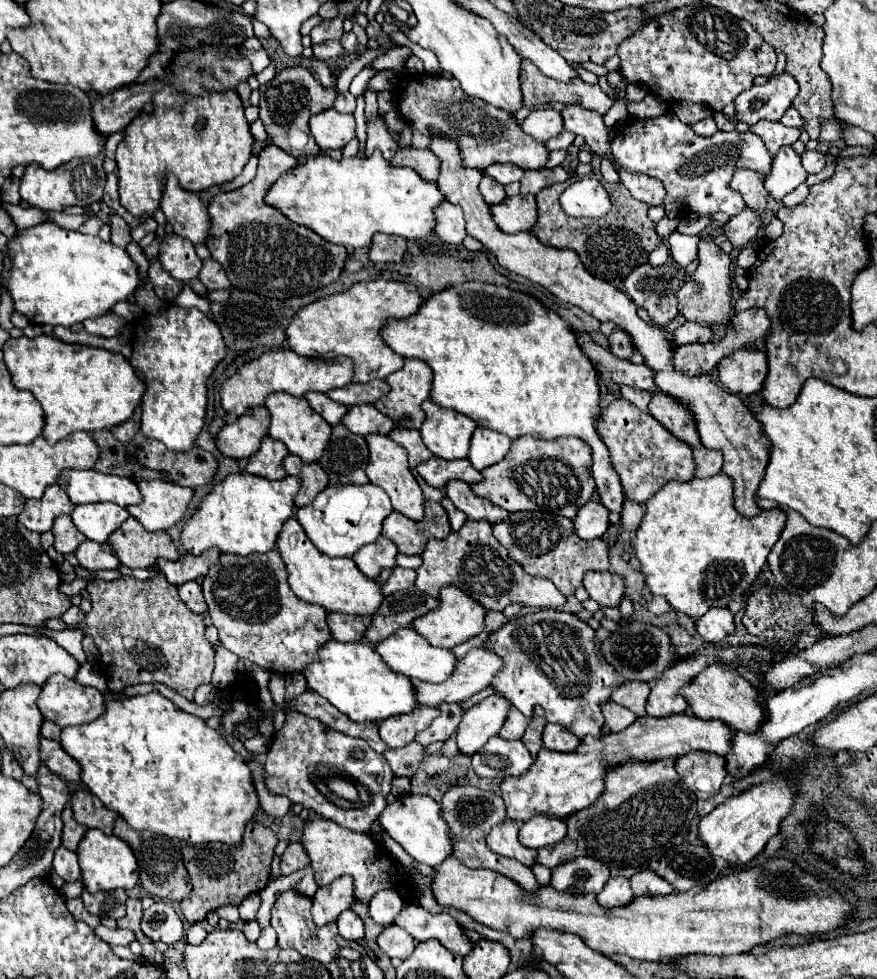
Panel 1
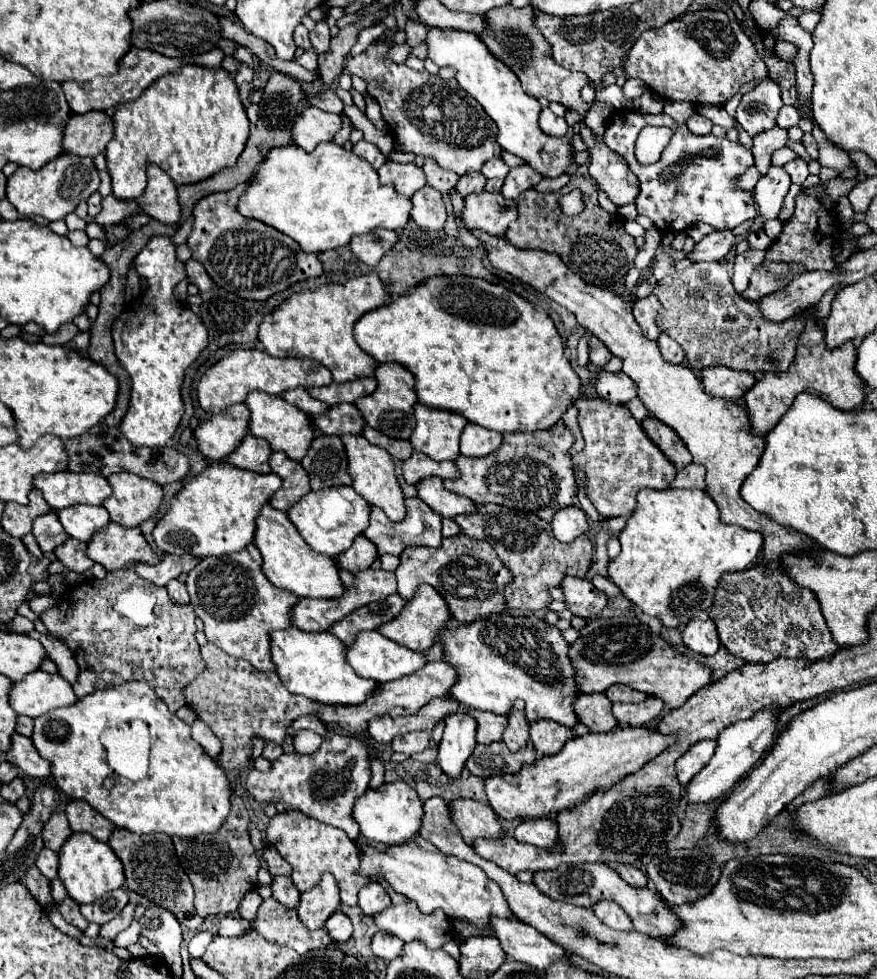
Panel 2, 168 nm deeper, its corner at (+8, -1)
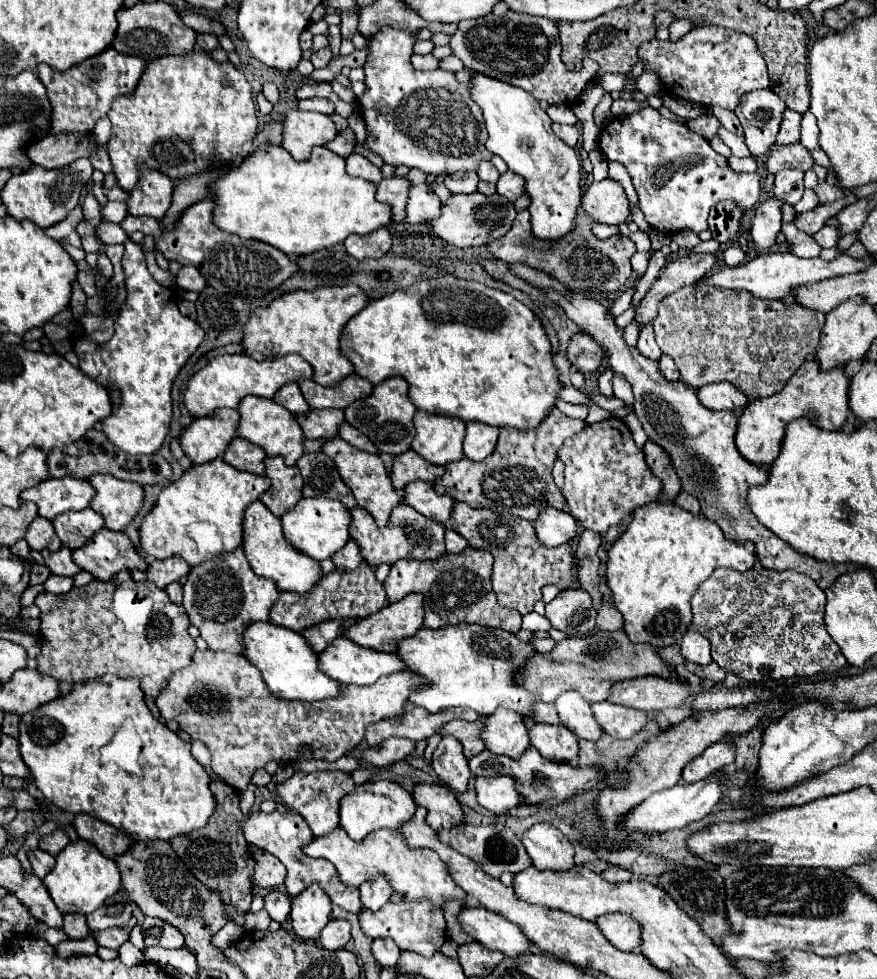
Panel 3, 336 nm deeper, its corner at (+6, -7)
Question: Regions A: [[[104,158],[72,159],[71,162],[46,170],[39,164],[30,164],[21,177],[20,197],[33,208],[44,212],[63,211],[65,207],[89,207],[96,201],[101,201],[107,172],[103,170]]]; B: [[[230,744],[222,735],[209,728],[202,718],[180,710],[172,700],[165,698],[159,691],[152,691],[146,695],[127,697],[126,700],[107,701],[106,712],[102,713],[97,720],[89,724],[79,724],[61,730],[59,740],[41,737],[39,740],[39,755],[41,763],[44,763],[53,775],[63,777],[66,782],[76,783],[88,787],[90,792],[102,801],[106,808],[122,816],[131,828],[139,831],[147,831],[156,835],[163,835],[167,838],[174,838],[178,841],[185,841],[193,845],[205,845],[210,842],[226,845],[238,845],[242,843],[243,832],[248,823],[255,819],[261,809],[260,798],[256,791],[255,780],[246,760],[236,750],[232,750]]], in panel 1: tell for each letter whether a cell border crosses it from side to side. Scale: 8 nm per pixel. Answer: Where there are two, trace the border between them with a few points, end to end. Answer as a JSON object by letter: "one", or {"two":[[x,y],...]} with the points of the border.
{"A":"one","B":{"two":[[59,740],[58,742],[61,747],[80,766],[81,783]]}}

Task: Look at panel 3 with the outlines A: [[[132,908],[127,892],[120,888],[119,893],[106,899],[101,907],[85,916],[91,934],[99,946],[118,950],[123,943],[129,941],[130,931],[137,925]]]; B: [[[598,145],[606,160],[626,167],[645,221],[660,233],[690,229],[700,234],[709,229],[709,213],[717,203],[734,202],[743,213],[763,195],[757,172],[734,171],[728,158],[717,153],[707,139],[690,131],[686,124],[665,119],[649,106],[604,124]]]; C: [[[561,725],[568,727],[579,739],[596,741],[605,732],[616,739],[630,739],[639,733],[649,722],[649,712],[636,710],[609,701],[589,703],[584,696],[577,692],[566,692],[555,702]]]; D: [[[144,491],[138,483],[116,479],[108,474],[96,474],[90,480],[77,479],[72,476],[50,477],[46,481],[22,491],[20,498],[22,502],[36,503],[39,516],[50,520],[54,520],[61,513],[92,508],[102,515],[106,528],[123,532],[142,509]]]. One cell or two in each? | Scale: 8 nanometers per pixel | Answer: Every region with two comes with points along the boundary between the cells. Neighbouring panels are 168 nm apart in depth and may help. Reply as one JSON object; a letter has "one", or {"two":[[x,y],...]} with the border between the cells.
{"A":{"two":[[132,915],[122,925],[93,930],[91,932]]},"B":"one","C":{"two":[[591,703],[590,707],[593,717],[605,731]]},"D":{"two":[[89,480],[95,491],[94,496],[89,502],[89,507]]}}

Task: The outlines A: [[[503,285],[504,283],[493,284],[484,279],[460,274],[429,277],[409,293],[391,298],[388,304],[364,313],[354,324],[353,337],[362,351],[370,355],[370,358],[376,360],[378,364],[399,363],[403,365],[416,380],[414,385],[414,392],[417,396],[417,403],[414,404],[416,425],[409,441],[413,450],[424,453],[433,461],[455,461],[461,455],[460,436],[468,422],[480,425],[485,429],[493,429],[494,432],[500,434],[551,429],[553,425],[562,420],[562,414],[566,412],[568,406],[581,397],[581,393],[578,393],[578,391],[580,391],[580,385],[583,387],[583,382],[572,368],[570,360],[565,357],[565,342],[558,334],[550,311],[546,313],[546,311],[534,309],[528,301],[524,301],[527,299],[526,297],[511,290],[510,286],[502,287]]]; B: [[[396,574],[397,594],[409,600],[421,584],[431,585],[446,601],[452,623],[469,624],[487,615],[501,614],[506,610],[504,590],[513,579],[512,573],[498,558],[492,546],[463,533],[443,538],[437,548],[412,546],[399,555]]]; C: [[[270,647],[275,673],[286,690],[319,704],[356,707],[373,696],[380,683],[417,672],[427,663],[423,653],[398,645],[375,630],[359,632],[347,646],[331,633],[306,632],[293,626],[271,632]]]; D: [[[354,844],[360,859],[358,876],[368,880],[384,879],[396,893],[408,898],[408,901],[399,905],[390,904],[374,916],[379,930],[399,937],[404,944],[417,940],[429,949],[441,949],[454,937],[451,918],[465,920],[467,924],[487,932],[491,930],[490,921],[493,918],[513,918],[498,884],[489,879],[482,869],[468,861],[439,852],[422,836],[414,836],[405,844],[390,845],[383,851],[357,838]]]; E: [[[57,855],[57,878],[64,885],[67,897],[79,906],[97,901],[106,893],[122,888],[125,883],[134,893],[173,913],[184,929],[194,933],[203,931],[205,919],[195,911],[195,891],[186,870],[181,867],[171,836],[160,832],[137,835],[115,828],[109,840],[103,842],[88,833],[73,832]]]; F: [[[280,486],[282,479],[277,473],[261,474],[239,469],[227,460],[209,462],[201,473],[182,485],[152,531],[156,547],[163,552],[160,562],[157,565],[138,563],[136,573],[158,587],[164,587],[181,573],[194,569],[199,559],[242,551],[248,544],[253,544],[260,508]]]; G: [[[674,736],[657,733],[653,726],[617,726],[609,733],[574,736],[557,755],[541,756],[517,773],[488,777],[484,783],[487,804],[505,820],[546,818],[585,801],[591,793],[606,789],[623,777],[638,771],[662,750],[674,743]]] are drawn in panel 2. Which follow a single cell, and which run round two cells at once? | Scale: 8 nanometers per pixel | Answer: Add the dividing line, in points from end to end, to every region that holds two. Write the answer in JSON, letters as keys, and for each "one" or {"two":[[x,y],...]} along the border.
{"A":{"two":[[417,402],[434,408],[457,412],[468,421]]},"B":"one","C":{"two":[[347,646],[344,658],[346,663],[359,676],[371,678],[378,684]]},"D":{"two":[[408,900],[412,900],[424,913],[440,909],[449,919]]},"E":{"two":[[107,842],[121,863],[125,882]]},"F":{"two":[[163,554],[189,552],[198,560]]},"G":"one"}

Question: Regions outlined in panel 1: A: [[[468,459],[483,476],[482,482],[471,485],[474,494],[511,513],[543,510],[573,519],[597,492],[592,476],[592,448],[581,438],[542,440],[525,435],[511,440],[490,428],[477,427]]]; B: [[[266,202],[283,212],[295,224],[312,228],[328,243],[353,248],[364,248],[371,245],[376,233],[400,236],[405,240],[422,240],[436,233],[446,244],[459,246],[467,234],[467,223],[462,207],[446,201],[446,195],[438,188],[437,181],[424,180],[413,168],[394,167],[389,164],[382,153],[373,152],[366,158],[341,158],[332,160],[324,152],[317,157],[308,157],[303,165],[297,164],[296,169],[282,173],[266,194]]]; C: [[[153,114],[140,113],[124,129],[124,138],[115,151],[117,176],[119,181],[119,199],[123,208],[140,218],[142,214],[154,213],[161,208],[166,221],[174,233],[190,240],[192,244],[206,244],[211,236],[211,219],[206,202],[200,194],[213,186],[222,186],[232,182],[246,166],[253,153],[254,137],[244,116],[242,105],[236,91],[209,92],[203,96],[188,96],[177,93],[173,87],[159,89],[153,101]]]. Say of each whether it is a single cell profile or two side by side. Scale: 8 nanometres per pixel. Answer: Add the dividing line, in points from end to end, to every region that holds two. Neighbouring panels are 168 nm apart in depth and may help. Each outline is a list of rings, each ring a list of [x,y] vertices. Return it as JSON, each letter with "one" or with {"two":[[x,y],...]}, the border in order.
{"A":{"two":[[512,440],[509,449],[502,459],[480,470]]},"B":{"two":[[445,201],[433,211],[436,221],[435,232]]},"C":{"two":[[199,195],[184,189],[169,172],[166,175],[165,185],[159,199],[160,207]]}}

